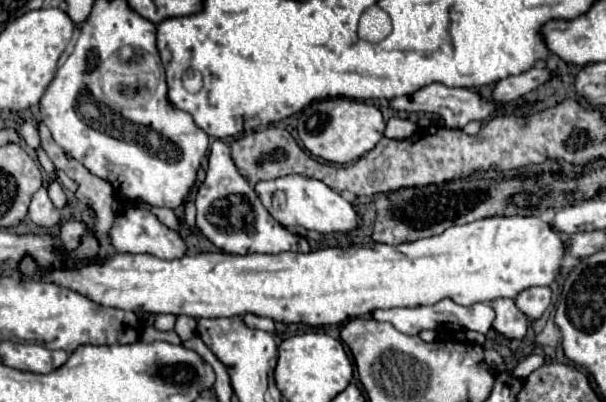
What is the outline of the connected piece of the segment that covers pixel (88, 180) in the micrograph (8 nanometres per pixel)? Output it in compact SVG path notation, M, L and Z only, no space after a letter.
M40 125L38 131L40 131L40 139L42 139L42 149L48 153L48 157L54 163L54 167L62 169L70 179L74 179L78 183L78 189L74 193L76 199L82 201L86 207L90 207L96 213L96 217L98 217L96 227L98 227L98 235L100 235L100 241L102 241L100 249L112 253L112 247L106 241L106 231L110 229L110 225L112 225L112 221L116 217L114 209L112 209L112 203L114 203L114 189L112 189L112 185L108 181L104 181L104 179L94 177L78 161L68 157L54 143L50 131L44 125Z

